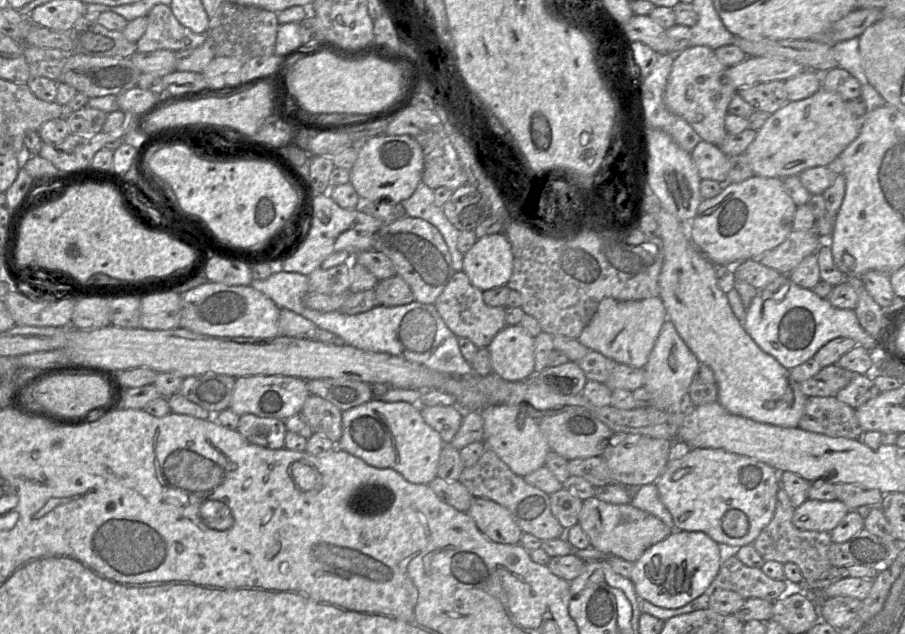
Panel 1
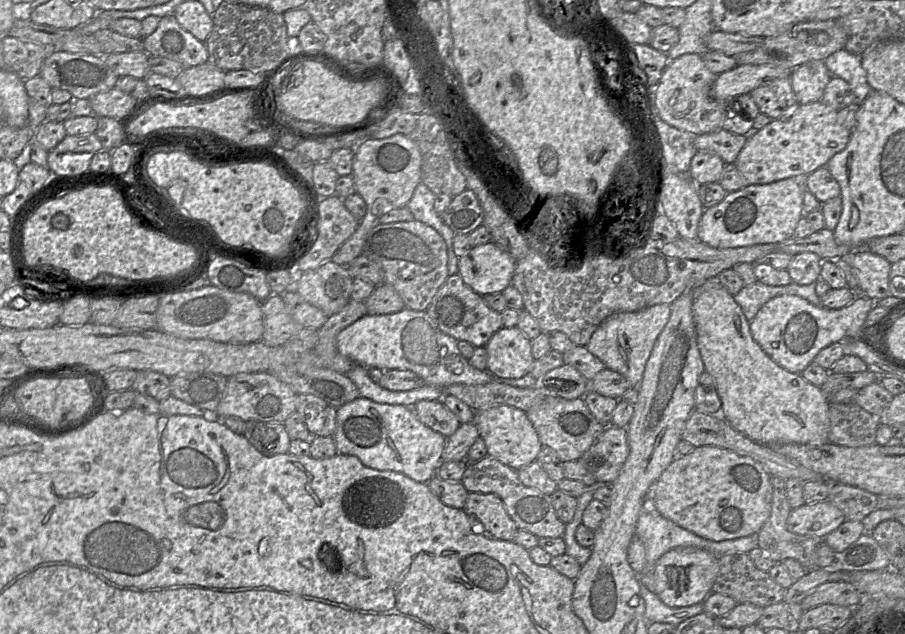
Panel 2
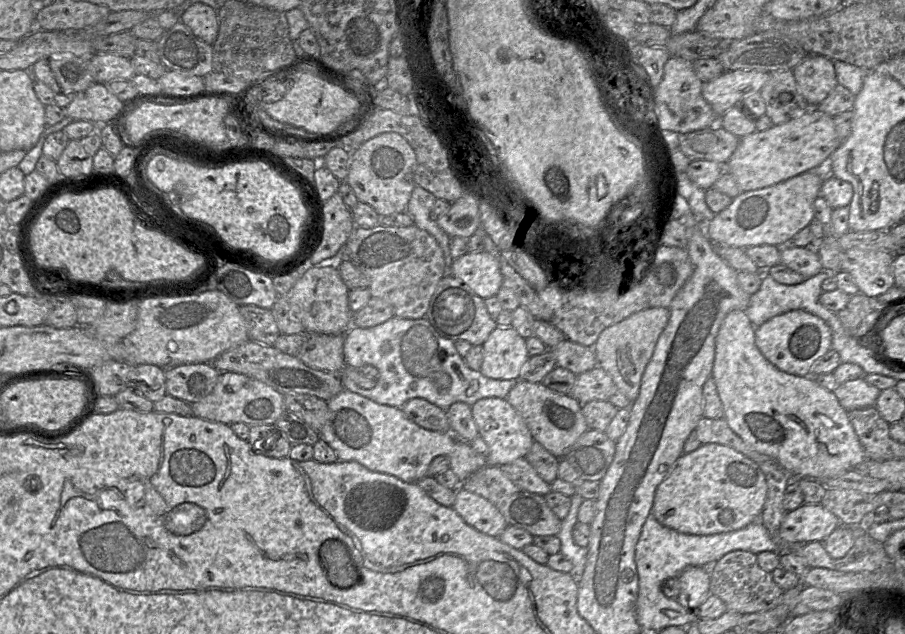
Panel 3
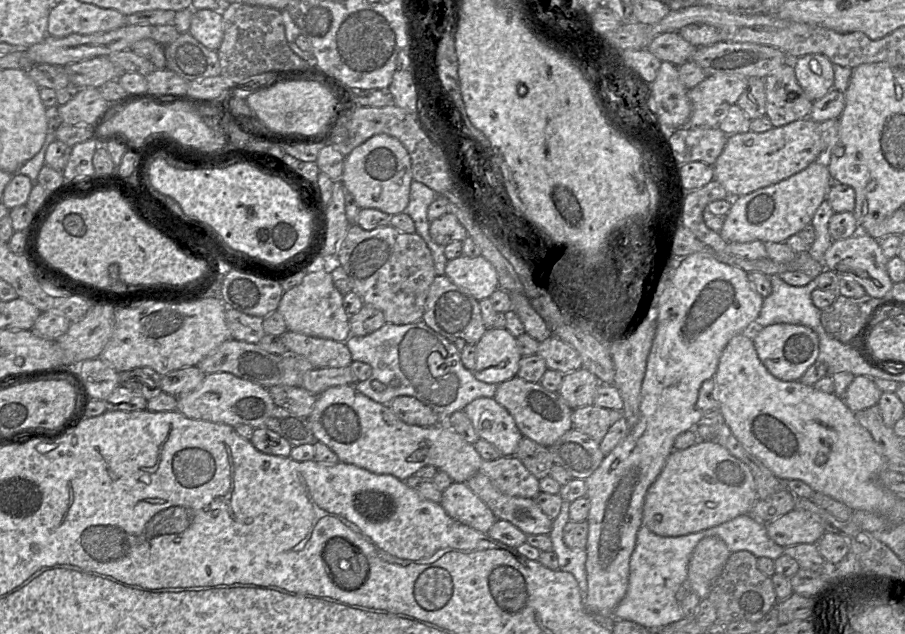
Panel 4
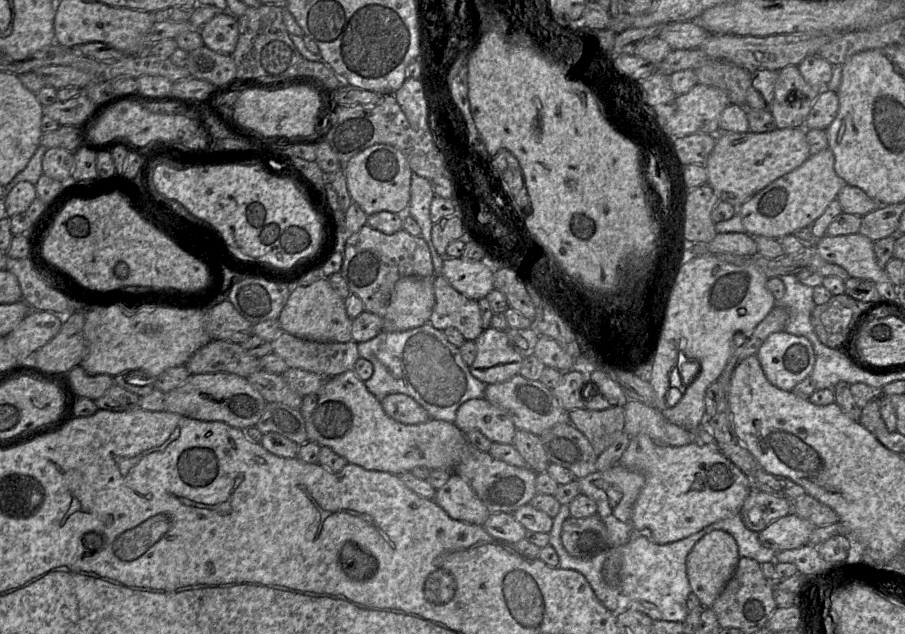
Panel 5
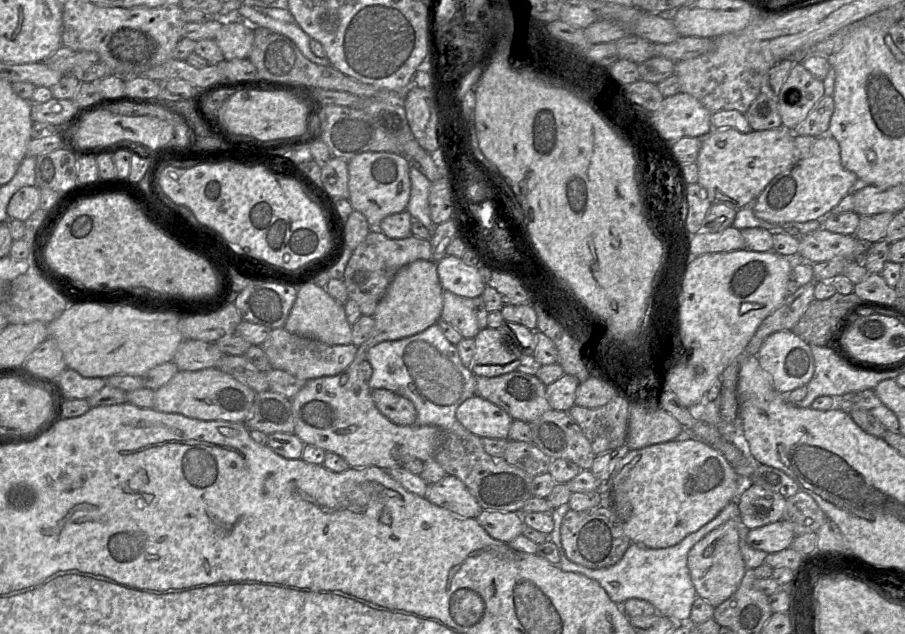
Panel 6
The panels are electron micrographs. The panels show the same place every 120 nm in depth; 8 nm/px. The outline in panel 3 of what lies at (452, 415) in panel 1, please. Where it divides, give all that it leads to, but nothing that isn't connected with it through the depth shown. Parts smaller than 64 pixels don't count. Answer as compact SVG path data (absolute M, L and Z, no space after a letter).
M423 398L408 400L401 408L405 415L424 429L439 432L450 432L446 410Z

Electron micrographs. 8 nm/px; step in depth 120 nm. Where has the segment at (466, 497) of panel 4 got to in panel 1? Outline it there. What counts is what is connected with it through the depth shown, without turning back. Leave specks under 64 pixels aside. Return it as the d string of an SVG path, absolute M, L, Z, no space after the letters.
M473 498L467 512L489 540L504 544L520 544L523 532L504 506L489 499Z

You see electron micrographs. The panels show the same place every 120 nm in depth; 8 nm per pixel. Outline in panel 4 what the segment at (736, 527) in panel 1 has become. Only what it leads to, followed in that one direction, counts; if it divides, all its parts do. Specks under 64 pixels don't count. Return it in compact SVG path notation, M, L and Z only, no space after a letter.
M699 440L686 449L674 449L668 456L660 475L646 493L642 525L659 536L687 535L749 514L757 500L757 487L750 468L718 442Z

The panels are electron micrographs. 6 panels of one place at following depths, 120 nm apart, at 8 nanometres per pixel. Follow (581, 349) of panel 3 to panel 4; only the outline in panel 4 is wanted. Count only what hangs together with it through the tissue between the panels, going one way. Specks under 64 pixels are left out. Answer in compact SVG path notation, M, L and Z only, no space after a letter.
M554 335L539 342L537 354L545 360L548 369L558 370L563 374L583 367L580 354Z

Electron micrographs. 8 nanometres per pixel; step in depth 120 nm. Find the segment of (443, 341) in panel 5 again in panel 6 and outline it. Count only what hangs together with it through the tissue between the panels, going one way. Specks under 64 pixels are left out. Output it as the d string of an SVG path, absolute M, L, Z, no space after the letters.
M437 323L413 336L373 346L366 360L372 367L370 389L386 389L412 401L419 426L448 430L457 421L458 406L476 395L476 375L463 365L456 345L444 336Z

